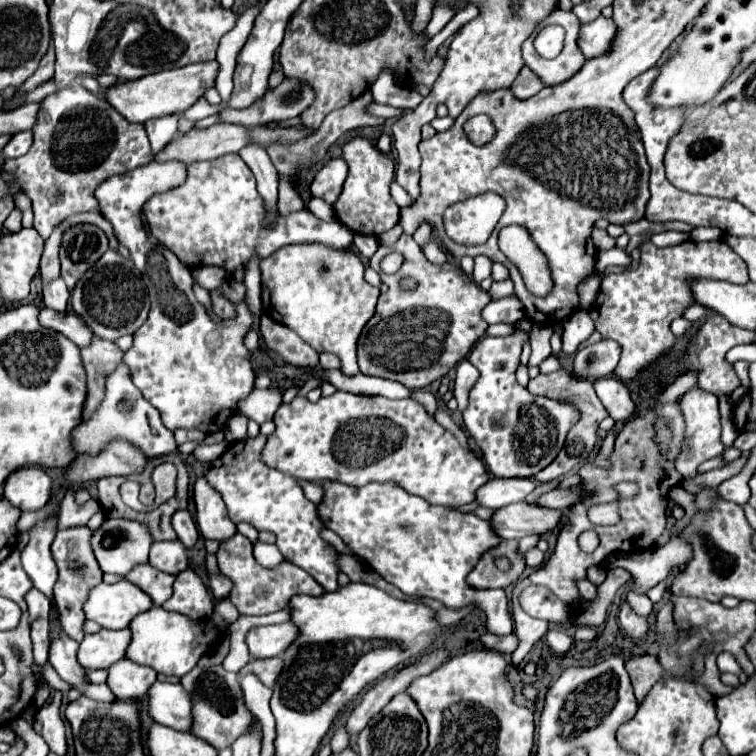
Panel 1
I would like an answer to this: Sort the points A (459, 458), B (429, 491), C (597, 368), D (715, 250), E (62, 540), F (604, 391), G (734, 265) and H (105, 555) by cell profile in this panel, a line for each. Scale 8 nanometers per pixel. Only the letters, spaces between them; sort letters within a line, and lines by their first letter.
A B
C
D G
E
F
H

